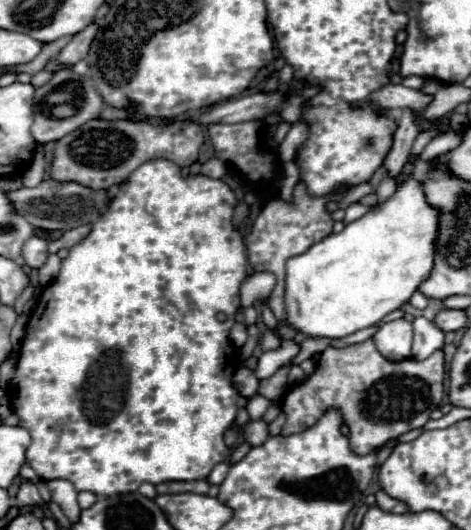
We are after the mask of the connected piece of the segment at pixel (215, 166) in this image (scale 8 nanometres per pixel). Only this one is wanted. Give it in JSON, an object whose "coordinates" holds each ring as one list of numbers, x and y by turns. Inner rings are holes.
{"coordinates":[[212,157,210,161,206,161,206,163,202,165,202,173,204,173,206,177,212,177,212,179,220,179,226,171,228,171,226,163,220,161,220,159,216,159,216,157]]}

